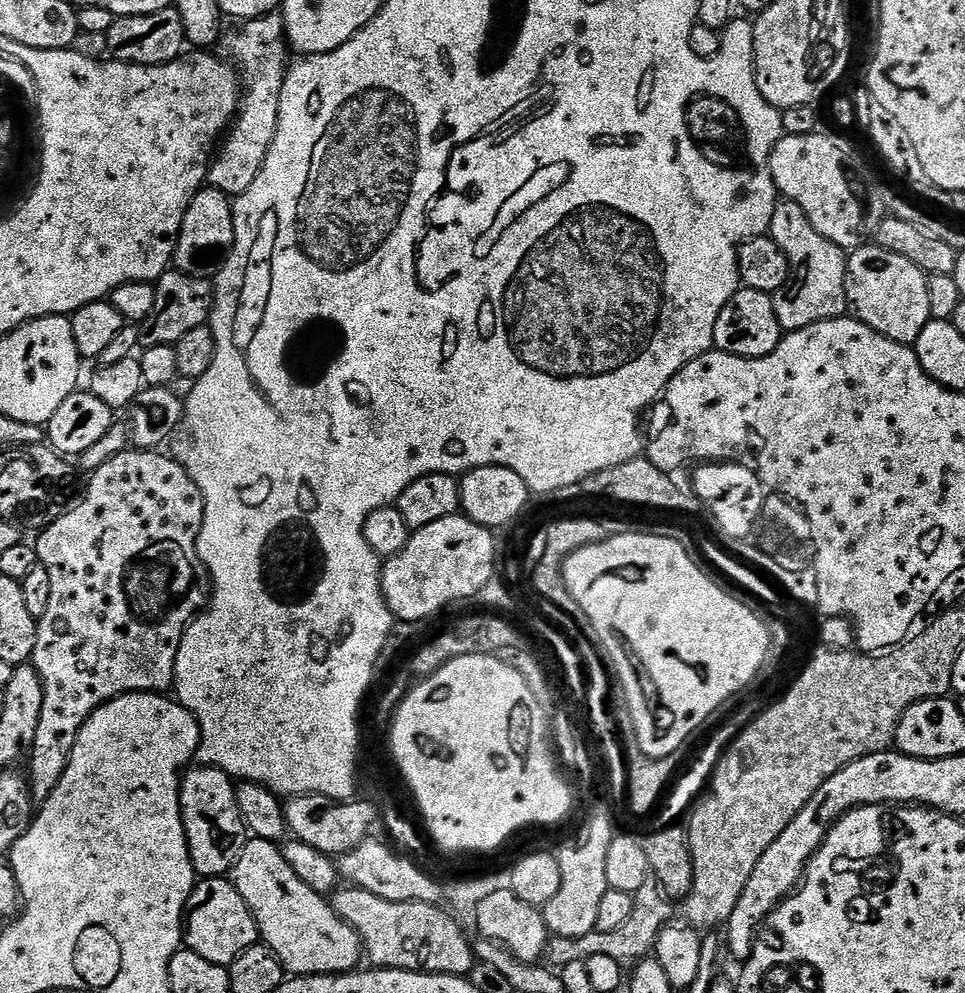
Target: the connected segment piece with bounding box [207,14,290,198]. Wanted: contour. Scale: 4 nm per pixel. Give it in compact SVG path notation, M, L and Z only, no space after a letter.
M279 15L257 16L254 20L241 23L239 27L240 29L233 34L228 48L236 59L235 67L248 75L248 92L246 88L238 115L227 129L211 161L207 178L207 183L211 187L230 198L246 194L246 190L250 190L250 186L254 186L254 181L260 177L260 171L266 162L266 154L270 154L270 146L278 130L280 95L285 75L290 67L290 48L284 35L284 21Z

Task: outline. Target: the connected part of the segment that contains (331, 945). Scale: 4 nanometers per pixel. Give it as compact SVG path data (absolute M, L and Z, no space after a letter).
M249 839L238 862L233 866L230 879L242 894L250 914L256 919L259 939L280 959L285 973L298 976L335 976L350 972L362 960L362 945L356 931L340 919L325 897L319 896L286 862L277 845Z

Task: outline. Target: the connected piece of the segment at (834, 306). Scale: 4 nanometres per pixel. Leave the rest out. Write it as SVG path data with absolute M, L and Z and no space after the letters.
M781 199L777 203L774 218L770 218L767 235L771 236L774 242L778 242L778 246L790 262L790 278L786 282L786 286L782 286L782 290L778 290L772 296L774 314L778 314L778 322L785 333L797 332L806 326L814 326L814 322L836 320L848 312L848 299L846 298L848 256L845 249L830 242L830 238L822 238L822 234L818 234L818 230L814 230L814 225L810 223L810 218L806 218L806 214L802 211L802 206L798 206L798 202Z

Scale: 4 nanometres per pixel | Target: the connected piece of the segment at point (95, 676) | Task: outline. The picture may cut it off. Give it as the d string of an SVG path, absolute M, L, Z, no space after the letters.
M129 450L110 458L110 462L106 462L106 466L98 466L98 470L91 473L89 480L92 481L89 482L84 497L80 501L77 499L53 524L48 525L37 535L40 536L37 540L34 540L40 564L46 566L46 574L50 577L50 602L46 606L46 614L42 614L42 618L37 623L36 641L30 661L32 667L38 670L38 674L42 678L42 718L38 718L38 734L26 760L26 765L28 764L26 779L32 789L33 801L37 805L44 804L46 798L50 798L54 786L58 786L58 782L70 762L74 742L78 742L78 734L82 730L82 726L86 726L86 722L90 718L90 714L94 714L94 710L98 710L114 698L125 696L131 692L164 694L175 685L178 646L182 642L184 631L209 603L210 577L204 568L196 545L200 527L204 521L202 490L198 490L194 478L190 478L190 474L179 459L172 457L171 460L170 457L163 456L164 454L160 450Z

